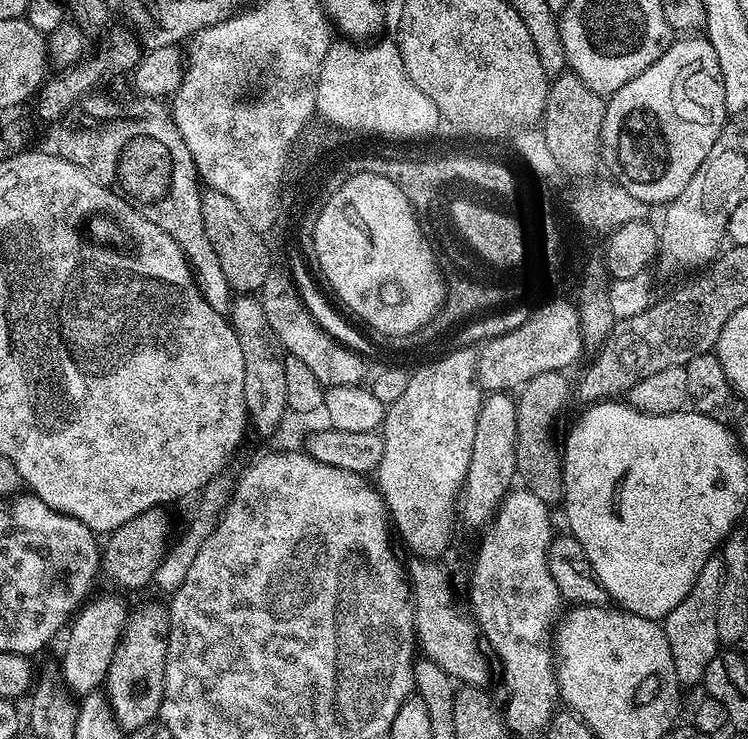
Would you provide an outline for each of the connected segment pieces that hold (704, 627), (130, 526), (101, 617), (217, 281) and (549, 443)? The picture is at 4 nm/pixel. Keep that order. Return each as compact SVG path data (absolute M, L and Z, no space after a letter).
M717 554L706 562L706 566L702 566L702 570L698 574L698 582L694 582L690 594L686 594L686 598L682 598L682 602L678 602L678 606L674 606L674 610L670 610L670 614L662 621L666 642L670 642L670 654L674 658L674 670L678 674L681 685L699 685L706 674L706 666L710 666L716 653L721 651L722 645L718 638L718 594L720 593L720 583L723 580L724 557Z
M163 507L151 508L118 526L103 541L100 553L100 571L103 579L120 588L144 588L152 584L154 570L164 561L168 540L168 520Z
M116 596L89 599L75 613L67 629L69 632L68 641L64 644L64 661L58 664L62 683L69 693L83 698L103 685L110 670L110 662L114 658L114 650L118 646L120 635L124 632L124 625L127 624L129 617L130 612L124 609L123 602Z
M176 186L176 188L178 190L174 194L180 196L180 202L166 202L162 210L158 210L158 216L154 214L154 226L162 226L162 230L166 230L166 234L170 234L174 242L178 242L182 254L188 260L188 265L192 267L192 275L202 298L206 298L206 302L214 306L217 316L227 317L232 310L234 293L226 282L226 274L222 274L222 265L218 263L218 254L214 254L214 246L210 246L206 238L206 230L202 226L202 202L190 202L194 198L201 198L202 194L194 194L194 190L190 190L192 186Z
M563 371L543 372L530 382L526 382L524 387L519 389L515 397L516 402L516 470L519 479L525 480L527 491L532 492L543 504L549 506L559 505L564 499L564 461L561 449L558 447L558 440L551 436L552 419L559 414L564 403L570 400L570 380L567 380Z

